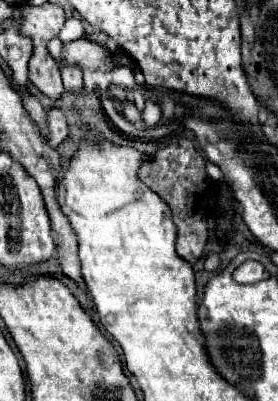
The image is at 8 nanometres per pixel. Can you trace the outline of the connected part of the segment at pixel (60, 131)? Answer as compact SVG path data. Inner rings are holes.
M50 108L50 110L46 110L46 114L48 114L48 130L50 130L48 144L52 148L58 148L70 136L70 126L68 126L66 116L62 114L62 110Z

